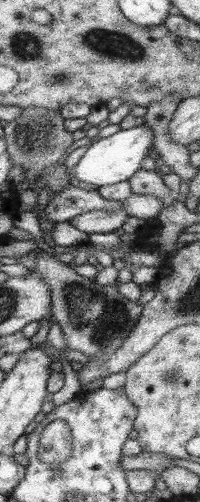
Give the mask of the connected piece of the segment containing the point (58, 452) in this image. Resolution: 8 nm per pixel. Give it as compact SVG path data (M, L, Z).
M63 420L49 422L39 438L39 462L61 464L71 454L71 432Z

